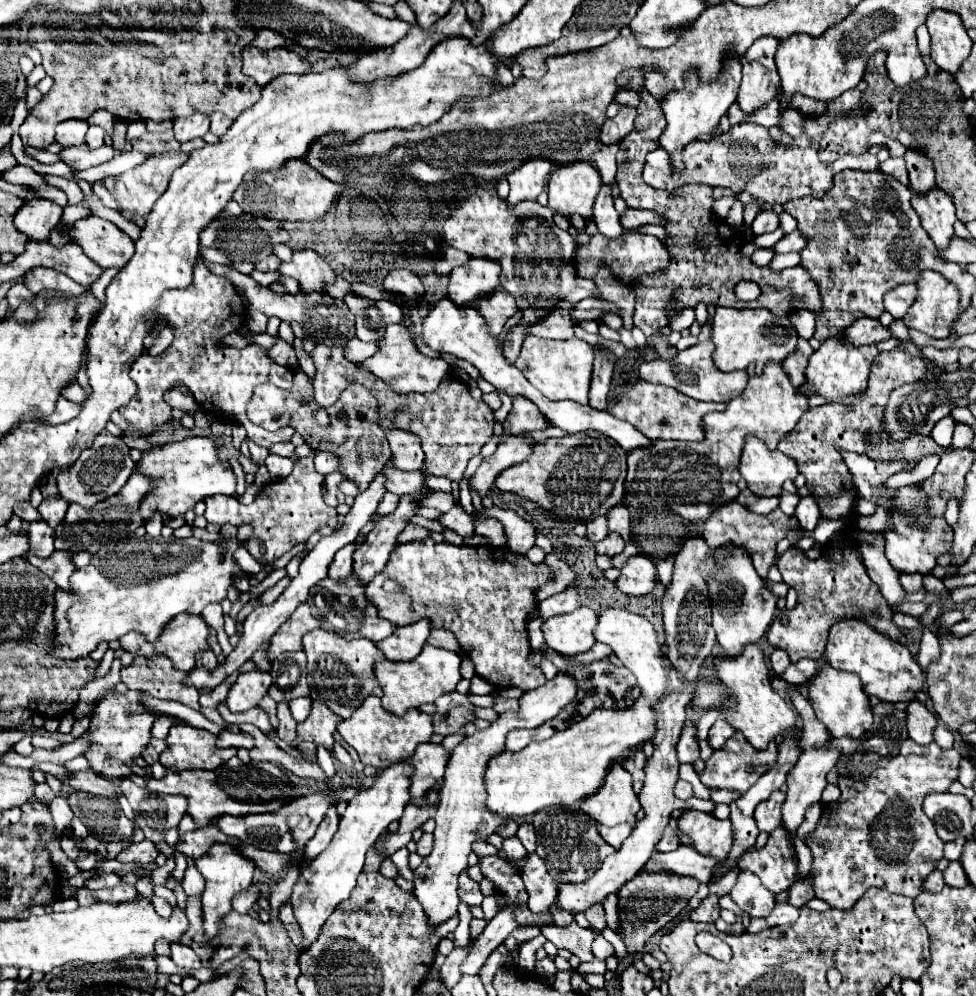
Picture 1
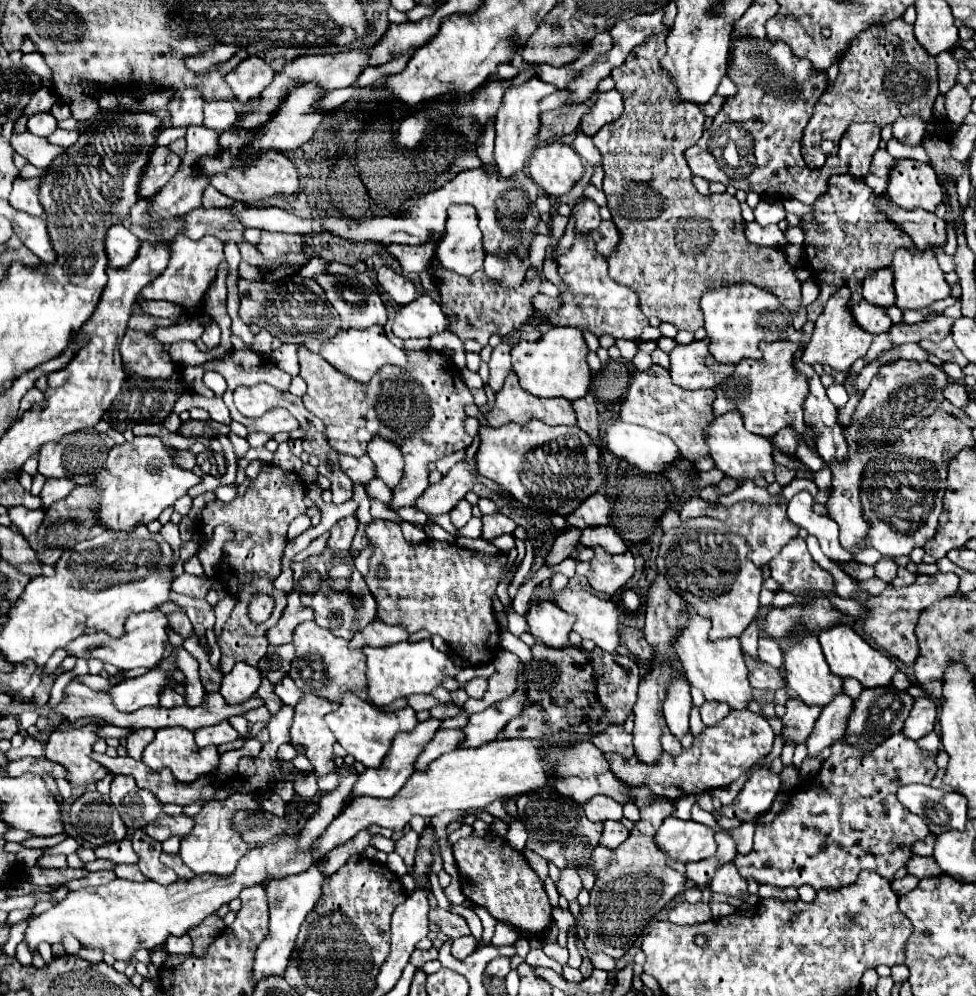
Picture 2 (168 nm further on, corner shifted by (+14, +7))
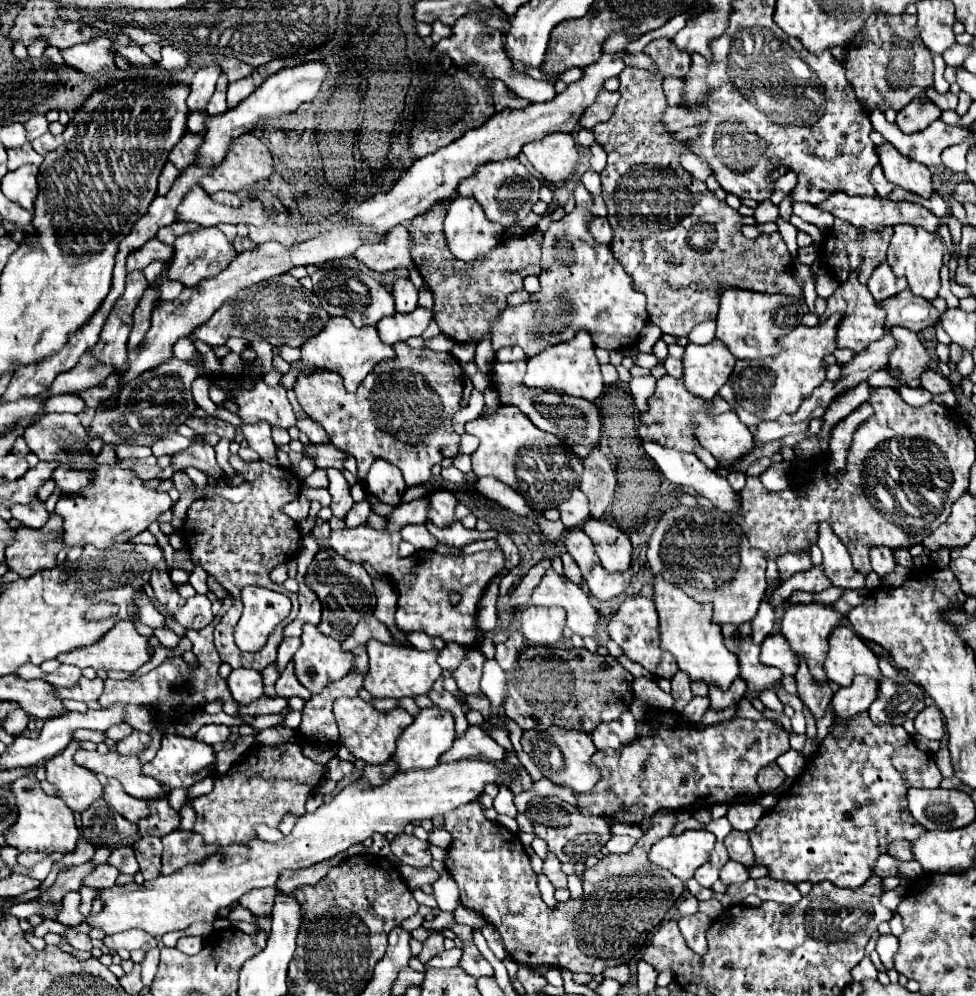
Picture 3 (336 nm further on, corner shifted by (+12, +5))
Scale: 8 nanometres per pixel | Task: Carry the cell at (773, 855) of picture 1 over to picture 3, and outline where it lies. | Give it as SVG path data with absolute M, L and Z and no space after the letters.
M868 711L860 713L860 715L854 715L852 719L848 719L846 723L840 723L840 725L846 725L844 733L840 737L836 735L828 735L816 755L808 761L804 773L800 777L794 779L792 783L792 791L786 793L786 795L780 795L778 803L760 819L760 823L748 831L750 835L750 843L752 843L752 849L754 849L754 855L756 855L756 865L766 865L770 869L770 877L772 879L778 879L778 881L788 881L788 883L800 883L800 881L810 881L810 883L820 883L820 881L830 881L838 887L850 887L850 889L856 889L860 887L868 877L870 877L870 871L872 871L872 863L876 863L876 859L886 853L886 847L888 843L896 841L896 839L916 839L916 835L920 835L920 831L924 831L920 827L920 823L916 823L916 819L912 817L912 813L908 811L908 801L906 801L906 793L912 787L928 787L928 789L936 789L940 787L940 781L942 781L942 773L934 761L934 757L930 757L928 753L920 751L914 743L914 739L904 731L904 727L900 725L876 725L870 721L868 717Z

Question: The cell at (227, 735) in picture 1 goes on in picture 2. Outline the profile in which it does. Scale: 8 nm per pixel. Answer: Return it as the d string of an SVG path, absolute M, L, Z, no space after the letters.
M222 721L222 723L218 723L218 725L206 727L206 729L202 729L202 731L196 733L196 745L198 745L198 747L232 743L234 739L238 739L238 731L236 731L228 721Z

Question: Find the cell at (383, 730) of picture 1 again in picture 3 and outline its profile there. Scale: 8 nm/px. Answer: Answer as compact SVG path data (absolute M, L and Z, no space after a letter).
M340 697L334 701L334 717L340 729L340 745L344 745L356 759L362 759L366 763L378 765L386 763L394 751L396 741L402 735L402 731L414 721L408 711L404 709L390 709L390 711L378 711L368 701L360 697Z

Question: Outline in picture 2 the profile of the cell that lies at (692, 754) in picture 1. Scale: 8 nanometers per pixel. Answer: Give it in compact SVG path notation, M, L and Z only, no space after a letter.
M676 677L674 685L670 685L670 693L666 693L664 717L666 717L670 733L678 741L682 741L682 737L688 733L688 713L690 713L690 709L692 709L690 683L682 677Z

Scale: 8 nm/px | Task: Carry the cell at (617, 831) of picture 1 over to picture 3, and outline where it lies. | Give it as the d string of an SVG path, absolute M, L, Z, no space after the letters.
M612 835L612 839L606 843L606 849L608 849L610 853L628 853L634 845L636 845L636 839L632 839L632 837Z

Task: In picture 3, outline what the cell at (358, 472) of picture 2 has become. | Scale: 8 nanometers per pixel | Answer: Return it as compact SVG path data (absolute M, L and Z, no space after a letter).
M312 443L310 447L304 447L304 455L310 457L320 469L344 469L344 453L330 443Z

